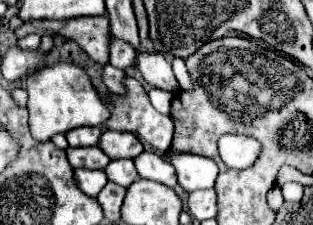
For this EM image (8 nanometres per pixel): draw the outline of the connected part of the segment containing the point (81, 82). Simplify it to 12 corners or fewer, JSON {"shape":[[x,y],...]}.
{"shape":[[56,63],[26,79],[40,143],[108,109],[86,71]]}

